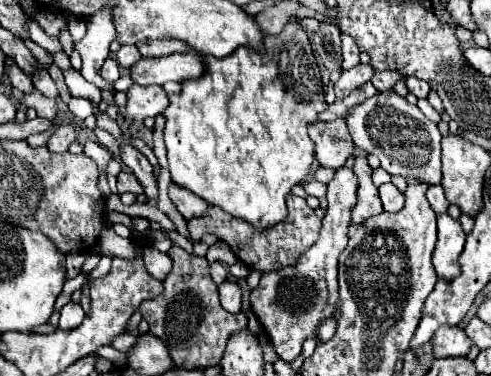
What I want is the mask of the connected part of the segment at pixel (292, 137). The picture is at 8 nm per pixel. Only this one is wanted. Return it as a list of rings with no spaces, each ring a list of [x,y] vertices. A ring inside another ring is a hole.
[[[290,20],[280,34],[264,38],[264,52],[240,46],[234,54],[220,60],[204,54],[202,62],[206,66],[204,74],[182,82],[180,94],[170,94],[170,106],[164,110],[164,142],[172,180],[260,230],[270,228],[288,216],[286,196],[290,188],[310,174],[314,142],[308,136],[308,126],[326,108],[320,70],[308,34],[298,20]]]

